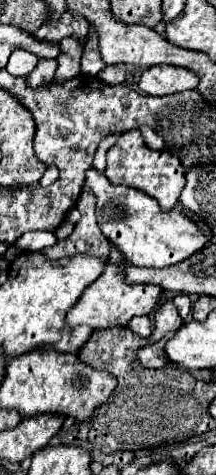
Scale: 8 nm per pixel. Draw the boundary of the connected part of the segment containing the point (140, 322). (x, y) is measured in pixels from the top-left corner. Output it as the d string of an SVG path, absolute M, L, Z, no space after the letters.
M135 317L135 319L131 319L129 321L129 325L127 325L133 333L137 333L137 335L141 335L141 337L149 337L151 335L151 319L149 317Z

